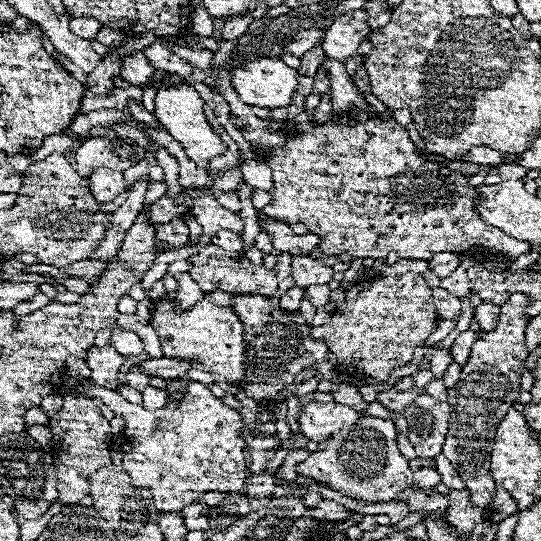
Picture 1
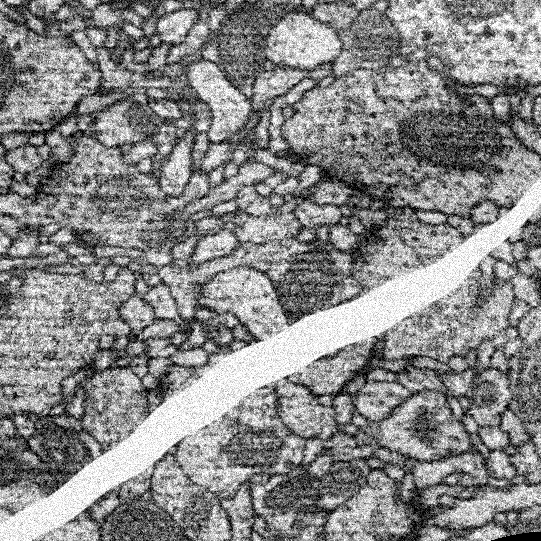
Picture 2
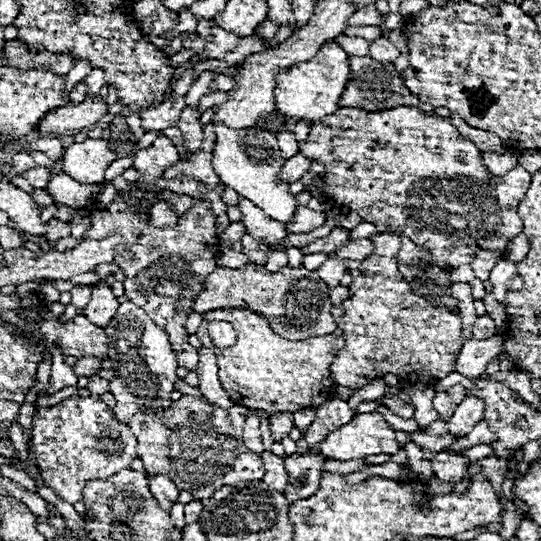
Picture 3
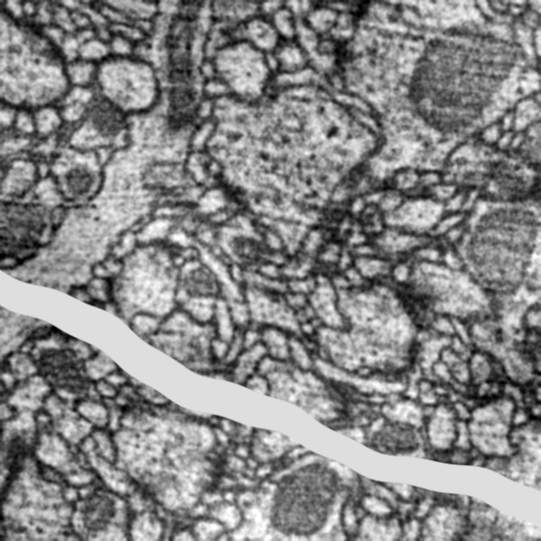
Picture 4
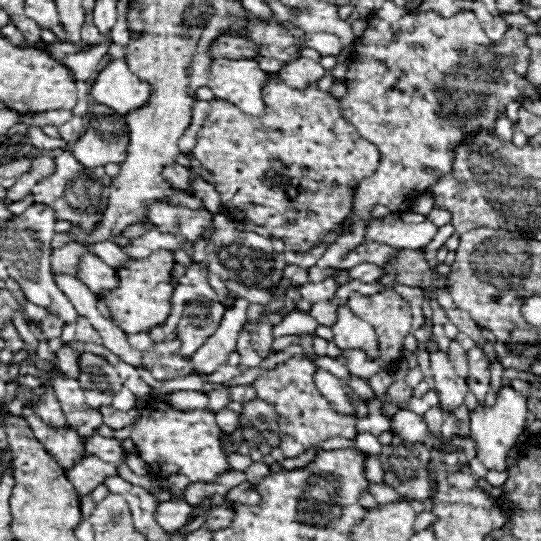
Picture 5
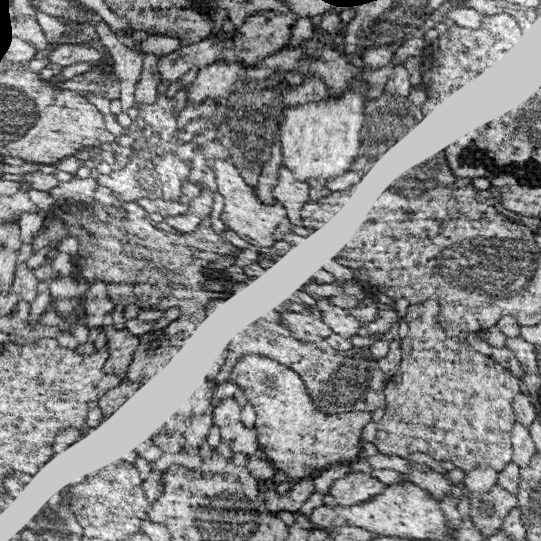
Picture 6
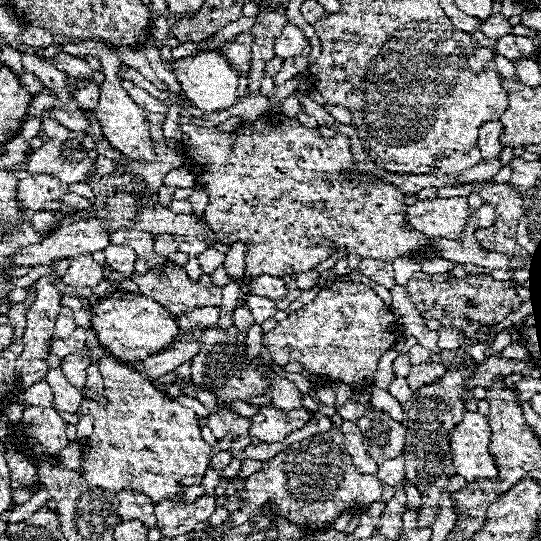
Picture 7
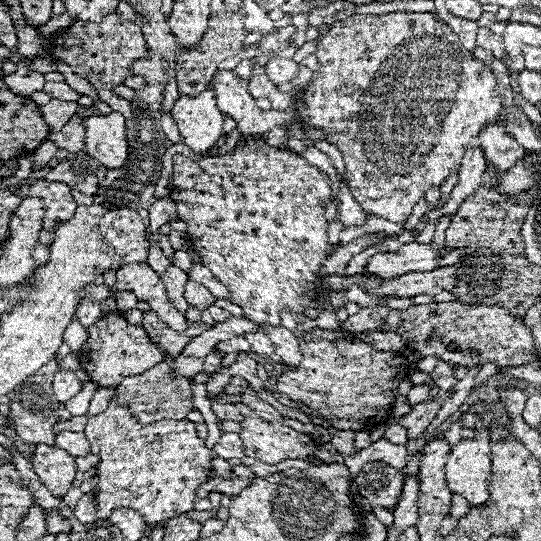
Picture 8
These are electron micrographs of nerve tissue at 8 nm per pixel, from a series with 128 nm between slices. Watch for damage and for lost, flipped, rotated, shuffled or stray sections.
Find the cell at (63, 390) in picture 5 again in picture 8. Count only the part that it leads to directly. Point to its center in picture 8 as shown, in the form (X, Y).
(58, 473)

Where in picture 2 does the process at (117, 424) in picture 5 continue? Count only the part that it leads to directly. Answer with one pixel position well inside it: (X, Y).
(139, 314)

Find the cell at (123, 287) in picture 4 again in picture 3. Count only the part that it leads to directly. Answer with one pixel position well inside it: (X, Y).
(263, 372)

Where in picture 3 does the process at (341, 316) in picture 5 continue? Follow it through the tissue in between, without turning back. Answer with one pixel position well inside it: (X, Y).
(258, 223)

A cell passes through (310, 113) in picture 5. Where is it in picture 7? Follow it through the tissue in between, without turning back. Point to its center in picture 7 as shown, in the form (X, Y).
(281, 189)

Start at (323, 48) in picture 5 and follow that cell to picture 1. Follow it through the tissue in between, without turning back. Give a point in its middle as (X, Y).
(342, 39)

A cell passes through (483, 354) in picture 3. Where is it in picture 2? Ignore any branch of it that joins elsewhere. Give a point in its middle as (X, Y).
(513, 344)

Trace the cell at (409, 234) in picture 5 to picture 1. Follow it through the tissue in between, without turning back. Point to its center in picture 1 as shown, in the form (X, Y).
(506, 205)

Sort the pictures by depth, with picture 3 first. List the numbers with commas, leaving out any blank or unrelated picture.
3, 6, 2, 1, 7, 8, 4, 5

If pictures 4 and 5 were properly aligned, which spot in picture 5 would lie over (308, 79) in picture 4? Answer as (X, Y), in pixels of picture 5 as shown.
(319, 98)

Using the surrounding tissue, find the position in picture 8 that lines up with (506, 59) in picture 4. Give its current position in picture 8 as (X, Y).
(457, 71)

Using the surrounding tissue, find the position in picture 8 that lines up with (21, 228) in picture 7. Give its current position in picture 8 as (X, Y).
(25, 248)

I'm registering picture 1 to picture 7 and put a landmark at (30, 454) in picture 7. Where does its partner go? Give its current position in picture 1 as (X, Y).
(73, 444)

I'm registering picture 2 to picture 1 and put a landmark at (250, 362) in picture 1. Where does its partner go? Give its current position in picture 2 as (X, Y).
(276, 311)

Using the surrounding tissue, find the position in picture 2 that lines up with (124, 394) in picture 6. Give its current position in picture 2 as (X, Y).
(143, 334)

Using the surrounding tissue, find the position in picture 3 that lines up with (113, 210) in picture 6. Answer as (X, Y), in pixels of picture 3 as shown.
(89, 179)

